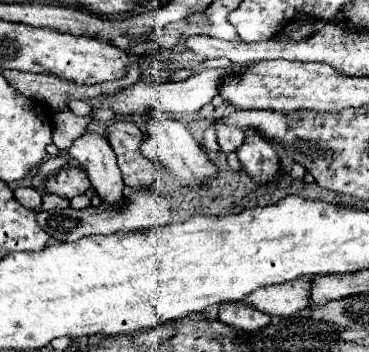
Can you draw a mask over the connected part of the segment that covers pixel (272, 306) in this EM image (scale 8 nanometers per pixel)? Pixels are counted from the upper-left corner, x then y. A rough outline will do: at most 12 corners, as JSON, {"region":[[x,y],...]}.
{"region":[[306,276],[242,300],[270,316],[306,308]]}

